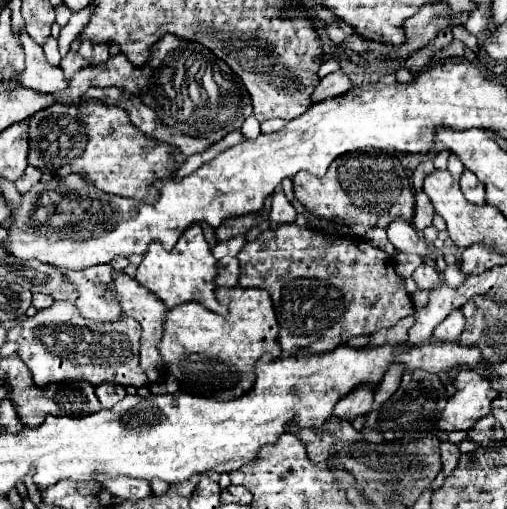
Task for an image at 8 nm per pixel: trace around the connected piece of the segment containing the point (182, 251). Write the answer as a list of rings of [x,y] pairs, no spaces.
[[[196,223],[184,231],[184,235],[178,239],[178,243],[172,251],[166,251],[160,243],[150,243],[142,263],[138,265],[136,281],[142,287],[146,287],[150,293],[156,293],[156,297],[168,309],[172,309],[180,303],[186,303],[186,301],[196,301],[214,313],[226,315],[228,309],[222,307],[214,297],[214,287],[216,287],[212,283],[214,275],[216,275],[216,259],[212,257],[210,245],[206,243],[206,239],[202,235],[202,227]]]

